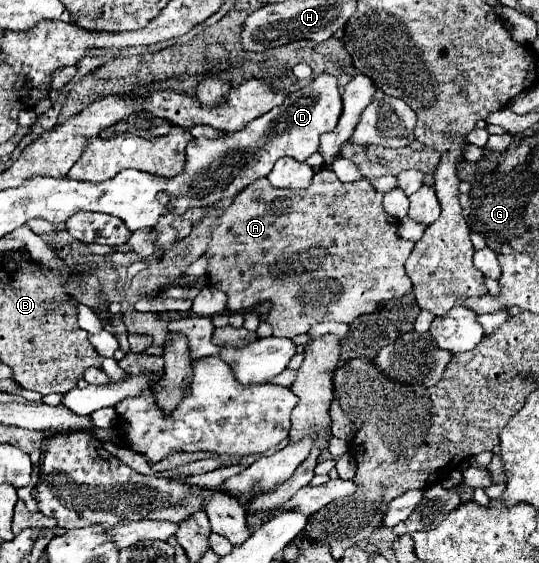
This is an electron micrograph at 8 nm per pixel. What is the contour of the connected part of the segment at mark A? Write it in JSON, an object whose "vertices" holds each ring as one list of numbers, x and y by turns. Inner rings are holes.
{"vertices":[[322,167,320,171,316,171,314,177,312,177,312,183,308,185,308,189,278,189,278,187,272,187,268,183,268,179,254,181,252,185,248,185,248,189,244,189,244,193,238,193,234,197,234,201,228,205,228,209,218,219,218,225,216,225,216,229,212,233,212,243,210,243,208,251,206,251,206,257,210,259,208,279,210,279,212,287,222,289,228,295,226,307,230,311,250,309,250,307,254,307,254,305,258,305,262,301,272,301,274,307,270,309,268,323,272,325,276,337,288,337,288,339,292,339,296,335,308,333,308,329,314,325,314,321,352,323,360,315,372,313,380,303,404,297,412,289,412,281,404,273,404,261,408,259,410,251,414,249,414,241,406,241,406,239,398,237,398,233,396,233,398,231,398,219,390,217,384,211,382,197,384,197,384,193,378,191,368,179,360,179,360,181,352,181,352,183,342,183,342,181,338,181,338,177,334,175,334,171,330,167]]}

